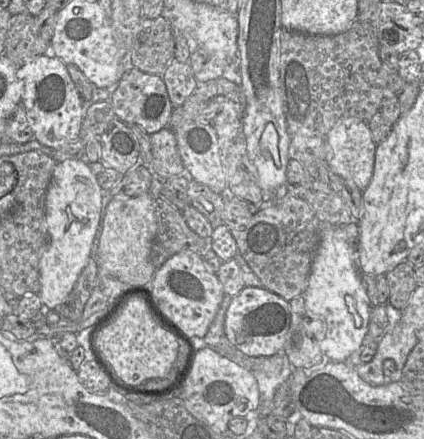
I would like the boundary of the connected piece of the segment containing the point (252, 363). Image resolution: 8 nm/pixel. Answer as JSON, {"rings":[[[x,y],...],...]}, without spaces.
{"rings":[[[234,346],[228,349],[216,349],[215,351],[254,375],[261,402],[261,406],[258,407],[264,407],[271,400],[274,407],[276,389],[281,383],[289,380],[294,370],[283,354],[271,357],[250,357]]]}

